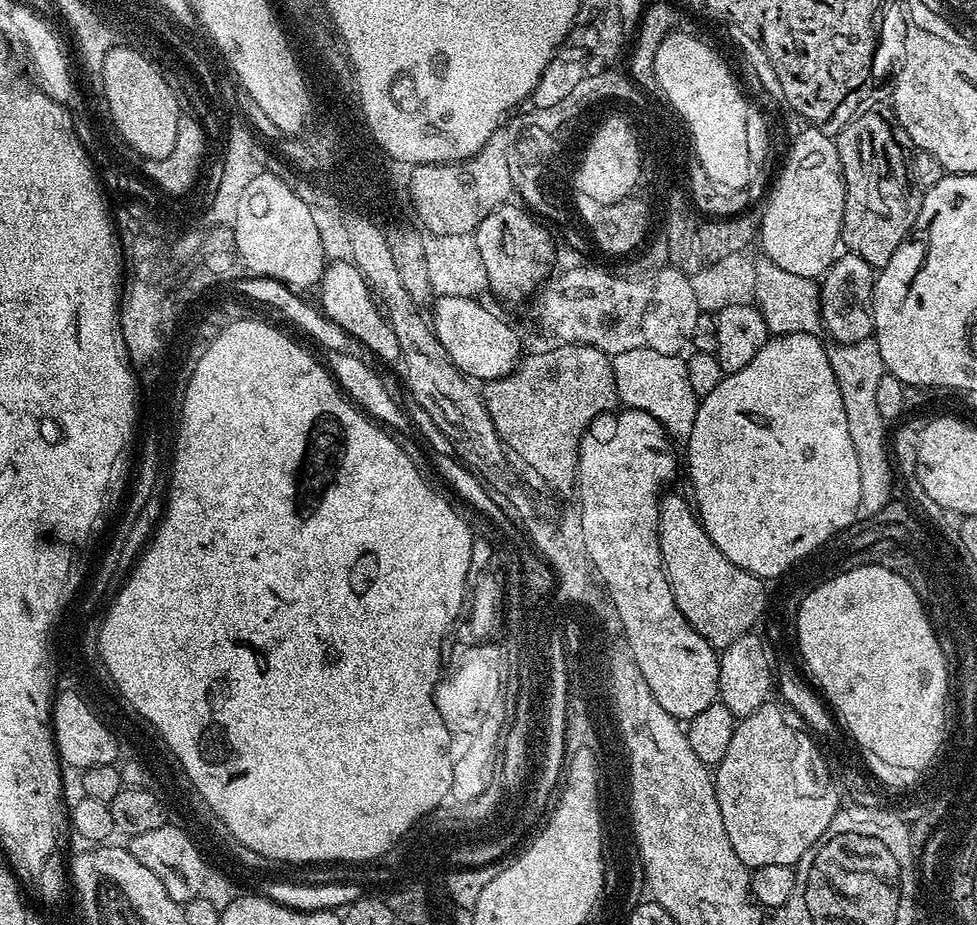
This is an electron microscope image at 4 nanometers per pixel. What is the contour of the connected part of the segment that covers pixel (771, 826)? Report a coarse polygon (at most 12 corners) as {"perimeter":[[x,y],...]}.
{"perimeter":[[783,703],[714,768],[734,854],[799,864],[838,810]]}

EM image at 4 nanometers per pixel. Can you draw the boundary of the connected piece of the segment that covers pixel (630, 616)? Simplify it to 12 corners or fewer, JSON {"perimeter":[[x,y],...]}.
{"perimeter":[[642,410],[594,418],[576,475],[585,550],[631,663],[677,722],[720,657],[674,602],[660,487],[674,444]]}

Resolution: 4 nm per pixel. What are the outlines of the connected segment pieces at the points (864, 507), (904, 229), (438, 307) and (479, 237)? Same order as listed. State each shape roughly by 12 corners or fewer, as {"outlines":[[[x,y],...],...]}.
{"outlines":[[[875,339],[828,348],[858,454],[860,510],[894,500]],[[891,106],[835,137],[843,247],[873,270],[920,213],[914,145]],[[435,297],[430,323],[473,381],[509,376],[515,330],[470,297]],[[525,207],[472,234],[487,289],[510,300],[549,277],[554,242]]]}

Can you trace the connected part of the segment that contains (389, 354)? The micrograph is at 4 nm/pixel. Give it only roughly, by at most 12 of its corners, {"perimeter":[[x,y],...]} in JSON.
{"perimeter":[[350,262],[320,276],[319,311],[374,350],[400,360],[398,338]]}

